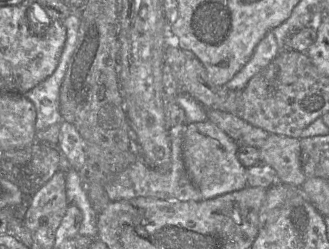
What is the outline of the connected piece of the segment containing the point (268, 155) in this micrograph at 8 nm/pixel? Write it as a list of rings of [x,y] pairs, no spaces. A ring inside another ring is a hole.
[[[269,134],[258,149],[260,163],[271,166],[279,182],[295,187],[301,187],[305,182],[299,138]]]

